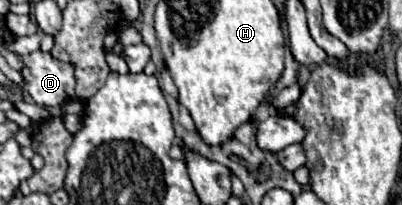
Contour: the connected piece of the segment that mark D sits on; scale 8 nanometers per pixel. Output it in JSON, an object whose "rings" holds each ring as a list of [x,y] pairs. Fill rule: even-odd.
{"rings":[[[30,52],[26,56],[18,56],[24,64],[22,68],[22,90],[30,94],[30,98],[38,106],[46,108],[62,108],[68,100],[74,100],[74,64],[62,62],[54,58],[50,52]]]}

